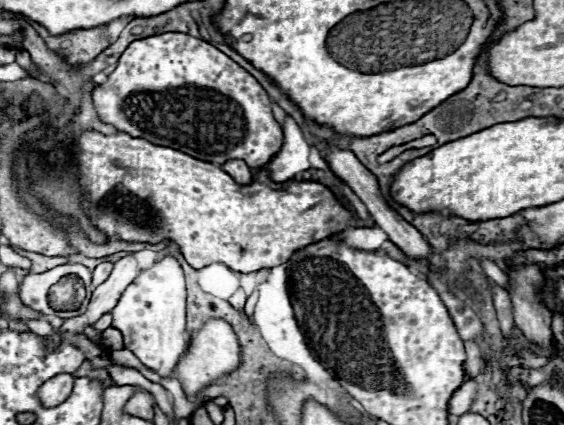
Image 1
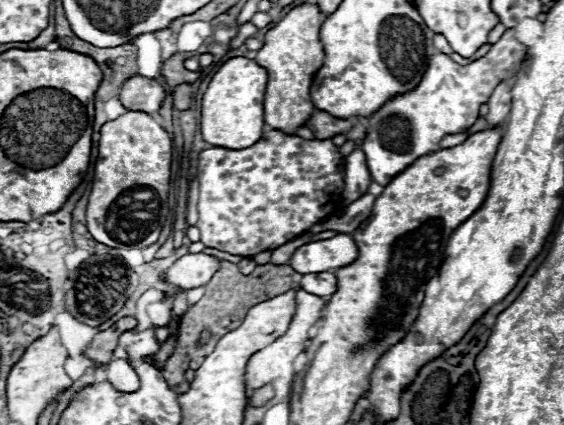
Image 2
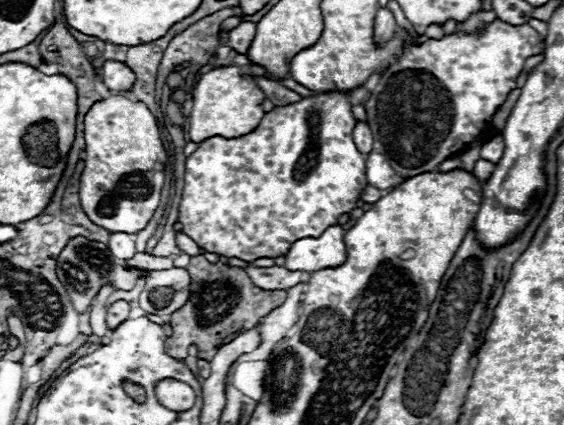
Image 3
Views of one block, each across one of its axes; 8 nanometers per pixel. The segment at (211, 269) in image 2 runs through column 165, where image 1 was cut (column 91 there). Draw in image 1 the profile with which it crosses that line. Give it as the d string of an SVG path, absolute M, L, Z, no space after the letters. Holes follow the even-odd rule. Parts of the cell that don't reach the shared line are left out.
M62 264L62 266L56 266L52 270L46 270L42 274L26 274L18 286L18 296L22 300L24 306L28 308L34 308L36 312L42 312L44 316L48 314L56 314L60 318L68 318L72 314L80 314L84 312L86 306L78 308L76 312L58 312L58 310L52 310L48 306L48 290L52 284L56 284L62 276L80 276L84 280L84 286L86 290L90 292L90 282L92 282L92 272L82 266L82 264Z

